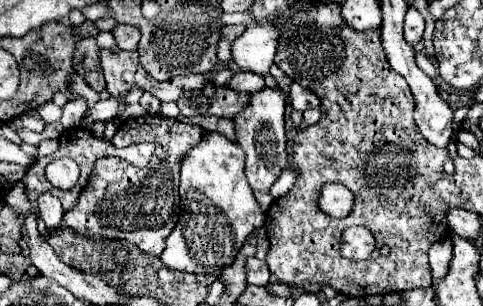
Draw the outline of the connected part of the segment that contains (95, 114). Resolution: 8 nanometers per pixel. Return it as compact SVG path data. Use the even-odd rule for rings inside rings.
M111 96L109 100L99 100L93 110L91 110L91 116L87 116L83 120L83 128L89 128L93 122L105 122L105 120L113 120L119 112L119 106L121 106L121 98L117 96Z

